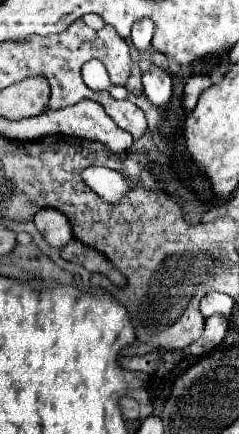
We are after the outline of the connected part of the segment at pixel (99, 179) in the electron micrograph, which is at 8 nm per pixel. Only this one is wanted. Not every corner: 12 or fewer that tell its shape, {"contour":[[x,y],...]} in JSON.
{"contour":[[90,166],[82,179],[105,201],[116,204],[131,182],[121,172]]}

